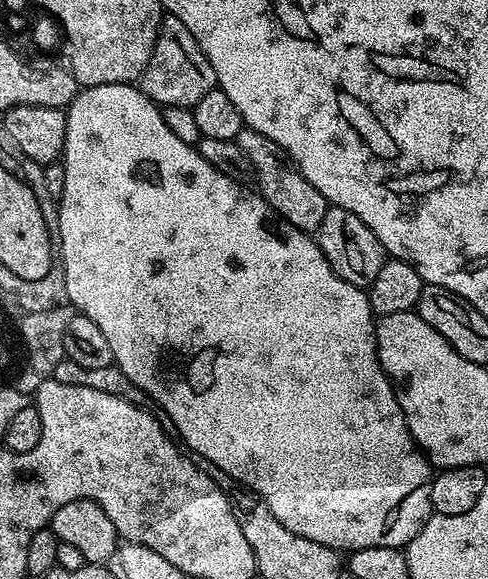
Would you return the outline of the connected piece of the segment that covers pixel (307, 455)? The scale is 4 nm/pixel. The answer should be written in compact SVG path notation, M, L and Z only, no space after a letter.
M114 83L113 85L97 85L80 90L70 107L66 108L65 114L67 128L61 156L61 162L65 169L65 189L62 197L57 201L59 211L57 247L58 250L59 247L61 249L59 251L63 259L65 285L71 305L78 314L89 317L89 321L96 323L97 329L101 329L101 333L105 333L105 341L109 341L109 349L113 349L114 366L119 367L121 373L125 373L125 377L129 377L129 381L133 381L133 385L137 385L137 389L141 389L148 400L152 399L167 414L166 422L168 424L171 422L175 426L174 434L180 440L183 438L187 442L186 450L188 452L194 453L200 460L208 459L217 470L224 471L229 478L236 479L239 483L244 483L251 493L258 496L264 506L271 510L273 517L277 517L277 521L281 521L281 525L285 525L285 529L289 529L289 533L297 533L297 537L309 537L309 541L317 541L317 545L332 547L333 550L340 553L350 553L357 549L373 549L377 545L406 548L411 539L417 537L419 530L433 514L430 490L424 489L433 478L433 468L426 455L415 444L409 425L405 421L405 413L399 404L399 398L395 395L395 388L379 364L379 354L375 348L376 320L373 318L368 292L364 288L354 287L349 281L342 279L329 265L325 253L321 253L318 242L308 232L297 229L292 223L283 222L275 214L275 210L263 200L263 196L259 194L258 190L233 181L233 177L225 177L225 173L213 169L213 165L209 165L209 161L205 161L205 157L201 157L201 153L197 149L192 150L190 146L177 139L173 132L168 131L166 125L161 122L160 104L153 102L144 91L139 90L138 86L130 83Z

